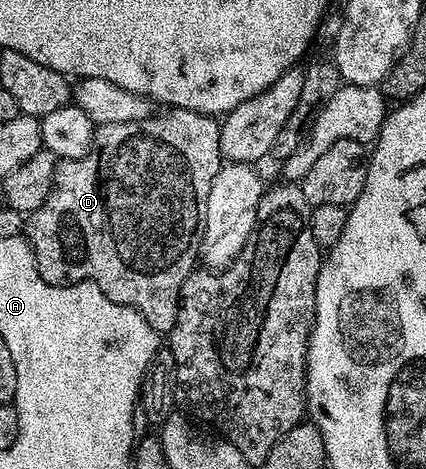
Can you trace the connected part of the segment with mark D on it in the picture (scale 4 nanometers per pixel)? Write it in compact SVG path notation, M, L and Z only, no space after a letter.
M178 109L160 113L142 120L126 120L126 124L96 126L92 135L92 153L81 158L61 161L57 165L50 196L46 196L42 208L27 215L26 237L32 245L36 267L42 280L46 280L52 286L74 282L93 282L110 300L137 310L146 320L146 324L154 328L156 334L167 336L172 333L174 320L178 316L182 284L198 266L200 234L204 230L206 220L206 200L210 196L210 184L214 184L214 176L220 171L222 159L220 157L220 122L213 115Z

